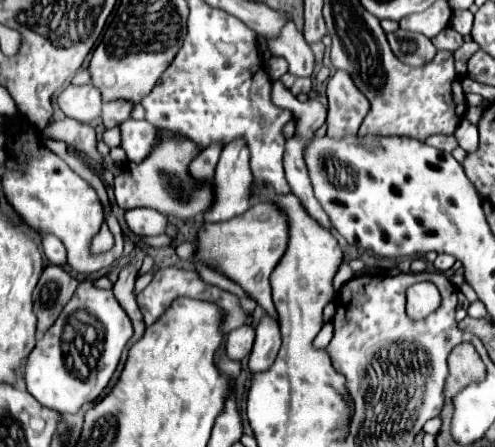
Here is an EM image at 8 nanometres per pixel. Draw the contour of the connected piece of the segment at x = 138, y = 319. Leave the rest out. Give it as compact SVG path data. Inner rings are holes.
M127 265L127 267L123 267L123 271L119 273L119 279L117 279L115 287L113 287L113 293L115 293L117 301L119 301L119 305L127 311L127 315L129 315L129 319L131 319L131 323L133 323L133 329L135 329L135 333L133 333L133 337L131 337L131 343L135 343L135 341L143 335L143 331L145 331L143 315L141 315L141 311L139 311L139 307L137 307L135 293L133 293L133 289L135 289L135 279L137 279L137 269L135 269L133 265Z

